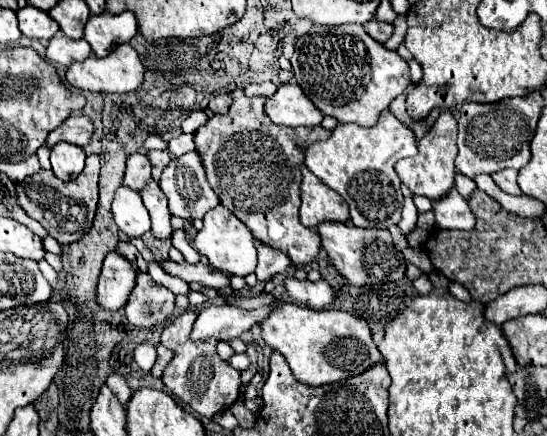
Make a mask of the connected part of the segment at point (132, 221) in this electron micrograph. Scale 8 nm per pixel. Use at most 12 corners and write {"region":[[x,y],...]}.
{"region":[[126,186],[116,192],[114,222],[128,238],[150,230],[140,194]]}

